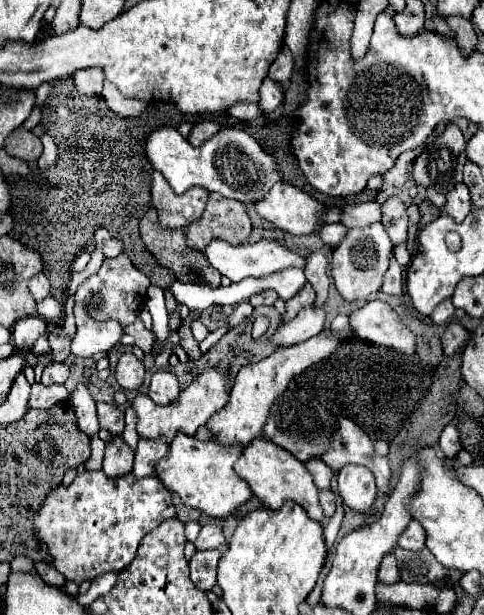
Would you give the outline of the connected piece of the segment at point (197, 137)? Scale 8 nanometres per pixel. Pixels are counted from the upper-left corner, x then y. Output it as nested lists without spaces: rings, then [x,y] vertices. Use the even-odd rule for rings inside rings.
[[[202,121],[202,123],[198,123],[198,125],[192,127],[188,141],[192,146],[198,147],[205,140],[210,139],[212,135],[216,135],[218,129],[220,129],[218,123],[214,123],[214,121]]]

